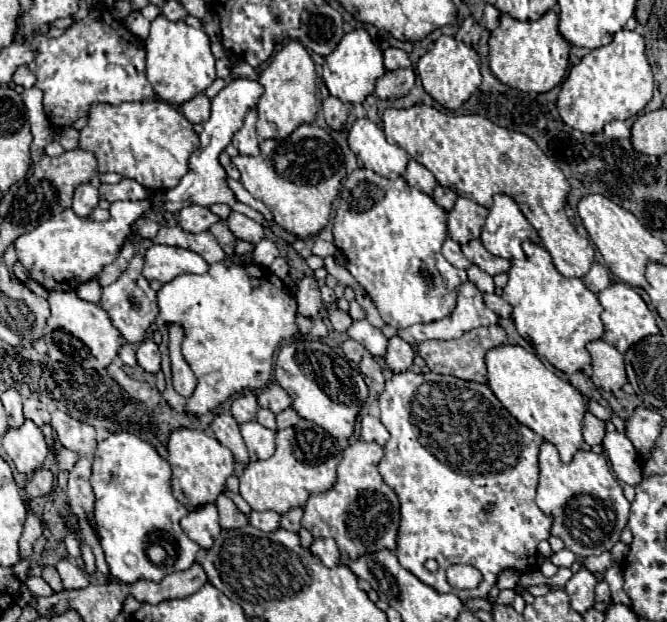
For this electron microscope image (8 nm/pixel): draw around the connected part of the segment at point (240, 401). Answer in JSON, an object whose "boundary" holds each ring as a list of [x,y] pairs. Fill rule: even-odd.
{"boundary":[[[253,392],[249,394],[243,394],[243,396],[237,396],[233,398],[231,402],[231,416],[239,422],[239,424],[245,424],[245,422],[253,422],[255,420],[255,414],[257,414],[257,398]]]}

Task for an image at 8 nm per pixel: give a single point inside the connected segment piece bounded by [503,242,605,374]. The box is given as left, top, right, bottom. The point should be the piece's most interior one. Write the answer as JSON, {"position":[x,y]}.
{"position":[559,316]}

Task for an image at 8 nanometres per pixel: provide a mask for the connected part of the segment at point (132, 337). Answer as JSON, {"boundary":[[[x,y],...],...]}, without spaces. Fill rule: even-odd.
{"boundary":[[[141,240],[139,248],[135,252],[135,256],[131,258],[129,266],[125,268],[125,272],[109,286],[101,288],[101,302],[99,306],[109,314],[111,324],[119,330],[119,334],[131,342],[131,344],[139,344],[145,340],[149,326],[155,322],[157,314],[159,314],[159,306],[157,306],[157,292],[151,290],[149,280],[143,276],[143,264],[145,264],[145,250],[151,248],[153,242],[151,240]]]}

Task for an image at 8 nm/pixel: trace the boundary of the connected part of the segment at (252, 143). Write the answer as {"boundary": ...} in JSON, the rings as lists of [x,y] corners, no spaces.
{"boundary":[[[251,108],[245,116],[245,124],[243,128],[235,134],[233,142],[237,146],[237,150],[245,156],[257,156],[259,154],[259,140],[257,140],[257,130],[255,130],[255,124],[257,124],[257,110]]]}

